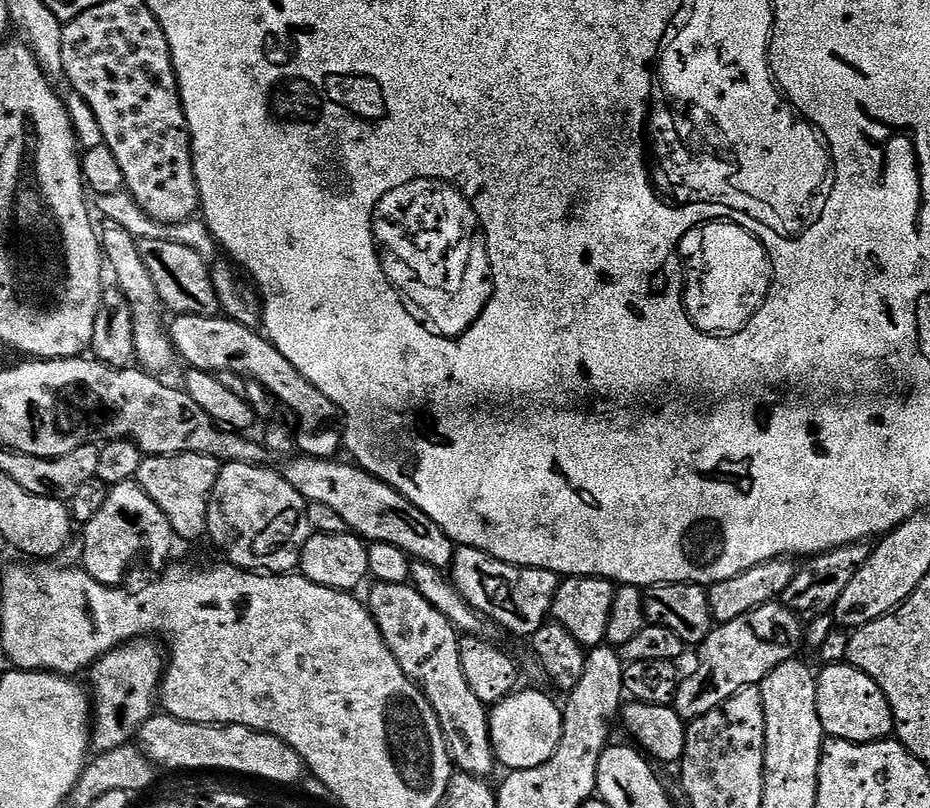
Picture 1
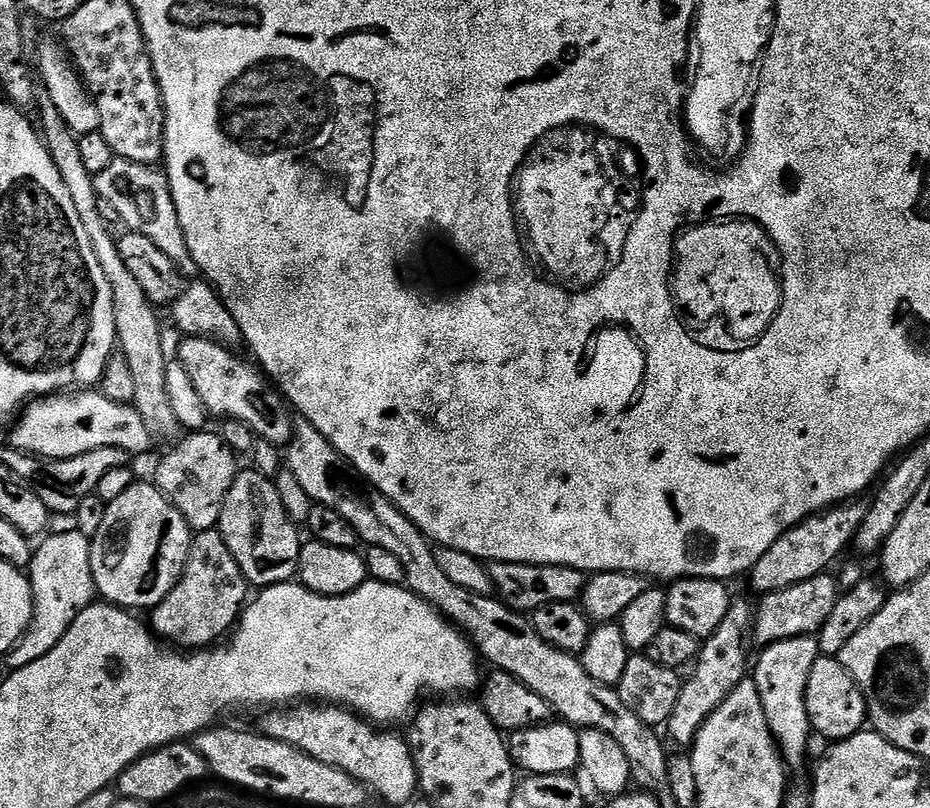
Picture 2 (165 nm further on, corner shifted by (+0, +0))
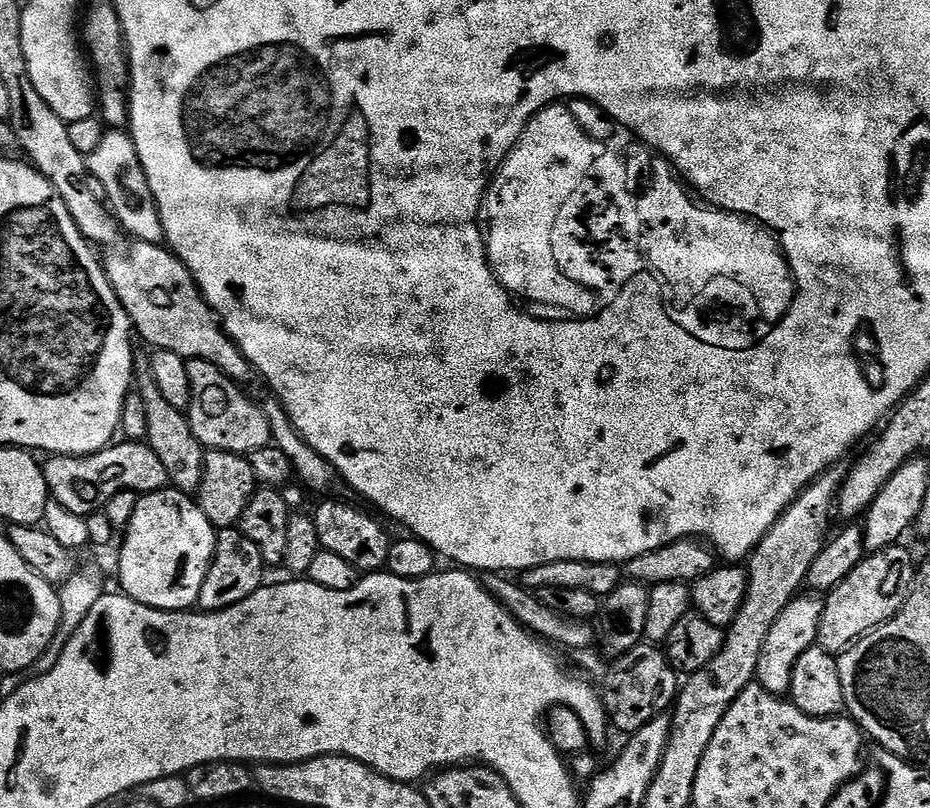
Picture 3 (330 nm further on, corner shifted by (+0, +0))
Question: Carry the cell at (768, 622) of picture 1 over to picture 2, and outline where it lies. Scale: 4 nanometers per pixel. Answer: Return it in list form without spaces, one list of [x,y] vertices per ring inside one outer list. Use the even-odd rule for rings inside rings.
[[[832,574],[815,576],[806,582],[798,582],[798,586],[790,586],[786,590],[767,593],[764,600],[754,612],[754,640],[760,646],[774,642],[782,642],[786,638],[799,636],[816,636],[820,628],[830,618],[836,605],[836,599],[841,596],[837,577]]]

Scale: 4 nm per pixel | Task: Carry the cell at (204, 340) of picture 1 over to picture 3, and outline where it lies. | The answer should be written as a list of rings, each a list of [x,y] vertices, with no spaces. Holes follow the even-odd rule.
[[[205,360],[188,361],[190,374],[190,402],[186,415],[190,422],[190,430],[194,430],[194,438],[206,450],[214,452],[235,452],[251,454],[269,447],[272,444],[270,422],[266,422],[266,414],[251,400],[244,389],[239,388],[227,376]]]

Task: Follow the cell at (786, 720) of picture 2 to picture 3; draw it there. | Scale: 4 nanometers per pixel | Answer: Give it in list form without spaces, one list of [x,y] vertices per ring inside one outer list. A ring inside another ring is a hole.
[[[797,594],[791,602],[778,614],[778,622],[770,626],[770,634],[766,634],[766,642],[762,642],[762,650],[758,654],[758,670],[755,683],[761,684],[770,694],[781,698],[791,693],[791,682],[794,678],[794,666],[798,666],[798,658],[806,654],[806,650],[817,647],[818,622],[822,622],[824,600],[815,595]]]

